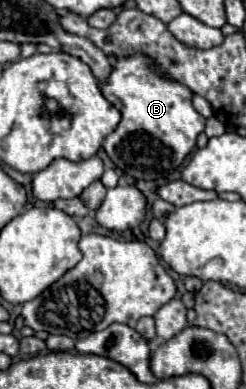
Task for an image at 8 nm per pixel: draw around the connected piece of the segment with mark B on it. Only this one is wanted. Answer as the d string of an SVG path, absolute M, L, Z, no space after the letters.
M134 52L130 56L118 58L112 64L112 72L106 80L100 82L100 90L102 94L120 110L122 120L116 126L116 130L112 134L106 136L104 140L104 150L108 154L108 158L126 174L134 176L136 180L158 180L158 178L166 178L170 172L174 172L184 158L192 152L192 148L196 146L196 138L198 134L204 130L206 126L206 118L200 116L192 104L192 92L190 88L186 88L184 84L160 74L156 70L156 60L144 52Z

